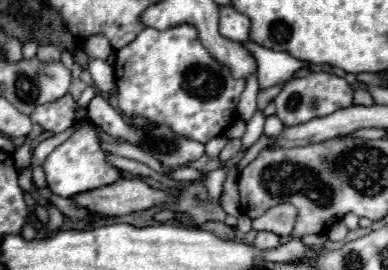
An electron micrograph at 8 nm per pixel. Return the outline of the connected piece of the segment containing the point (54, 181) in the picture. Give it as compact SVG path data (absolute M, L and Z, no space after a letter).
M92 122L78 126L72 132L72 136L66 142L62 142L44 160L42 168L44 168L46 180L48 180L50 192L56 196L64 196L64 198L72 198L76 194L82 194L82 192L88 192L94 188L102 188L106 184L114 184L116 180L120 180L120 170L106 160L106 152L102 150L102 144L100 144L98 128Z

